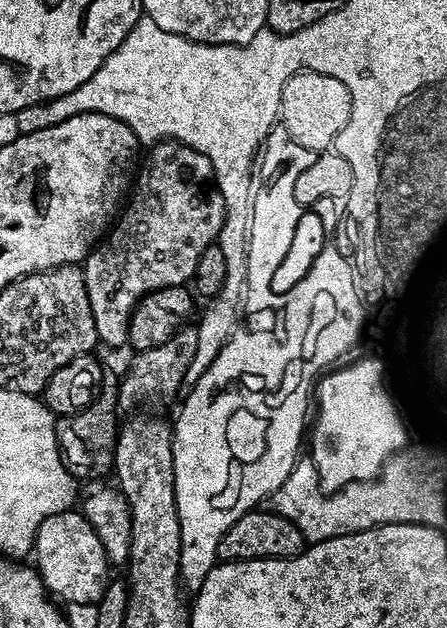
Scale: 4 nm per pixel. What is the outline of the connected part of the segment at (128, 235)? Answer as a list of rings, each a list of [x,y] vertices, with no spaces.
[[[167,139],[153,145],[147,152],[150,153],[137,169],[132,191],[120,215],[102,239],[91,248],[90,255],[81,265],[84,286],[88,290],[88,306],[92,308],[92,322],[96,324],[96,334],[99,341],[110,348],[118,348],[127,343],[130,314],[148,293],[193,281],[200,254],[217,241],[222,229],[222,219],[226,216],[224,198],[214,183],[212,162],[208,162],[204,154],[192,150],[187,144]]]

